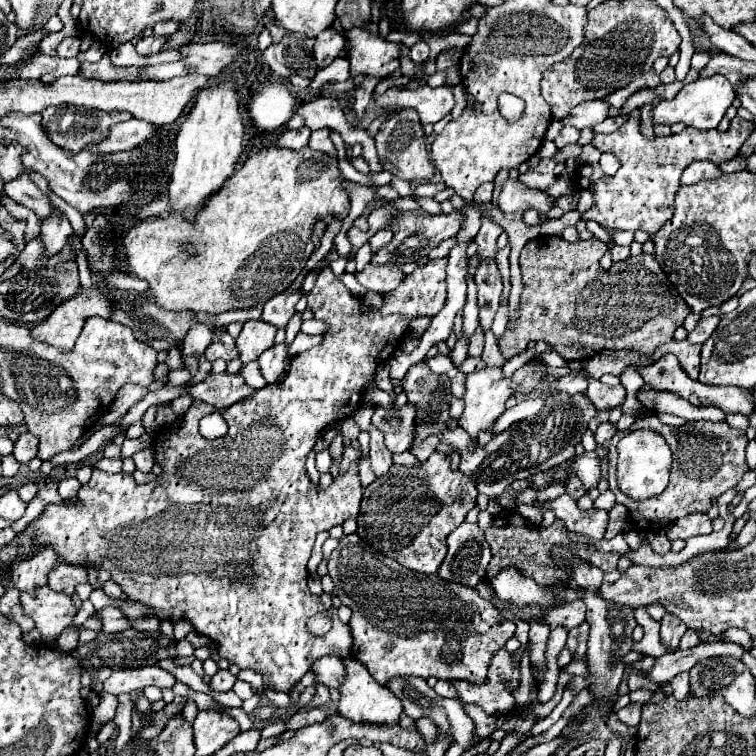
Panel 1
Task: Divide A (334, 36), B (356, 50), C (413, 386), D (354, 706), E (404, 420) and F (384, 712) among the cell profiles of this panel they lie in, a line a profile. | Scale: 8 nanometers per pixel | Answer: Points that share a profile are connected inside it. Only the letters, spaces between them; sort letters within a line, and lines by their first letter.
A
B
C
D F
E

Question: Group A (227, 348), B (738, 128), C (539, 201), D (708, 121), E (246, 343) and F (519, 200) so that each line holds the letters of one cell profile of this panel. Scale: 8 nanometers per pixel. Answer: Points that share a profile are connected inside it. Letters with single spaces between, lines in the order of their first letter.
A
B
C F
D
E

